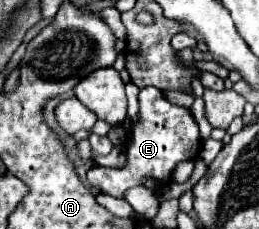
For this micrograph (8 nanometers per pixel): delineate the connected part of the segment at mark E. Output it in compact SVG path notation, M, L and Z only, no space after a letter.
M155 87L141 89L139 93L139 119L135 127L131 129L127 137L127 151L125 151L125 165L121 169L111 169L111 167L93 167L87 173L89 185L95 187L97 191L109 193L113 197L123 197L123 193L129 187L137 187L143 183L143 179L151 177L159 185L169 183L171 173L177 163L181 161L191 161L199 153L201 141L199 141L199 127L195 123L195 117L189 109L177 107L169 103L163 97L163 91Z

